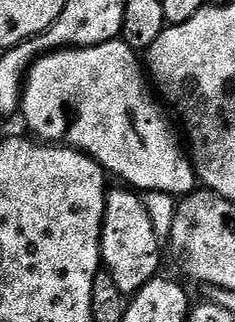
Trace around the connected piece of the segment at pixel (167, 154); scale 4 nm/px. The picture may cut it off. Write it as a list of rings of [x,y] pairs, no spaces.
[[[120,39],[86,49],[58,49],[55,53],[46,53],[29,68],[21,96],[20,116],[25,116],[25,125],[30,129],[28,132],[36,140],[42,143],[66,141],[68,148],[86,153],[101,164],[106,174],[113,176],[114,173],[122,177],[125,180],[122,182],[134,190],[188,195],[199,185],[197,175],[193,172],[192,160],[187,156],[182,142],[181,145],[177,142],[165,118],[166,110],[159,104],[147,80],[142,58],[140,61],[137,57],[140,57],[138,50]]]

